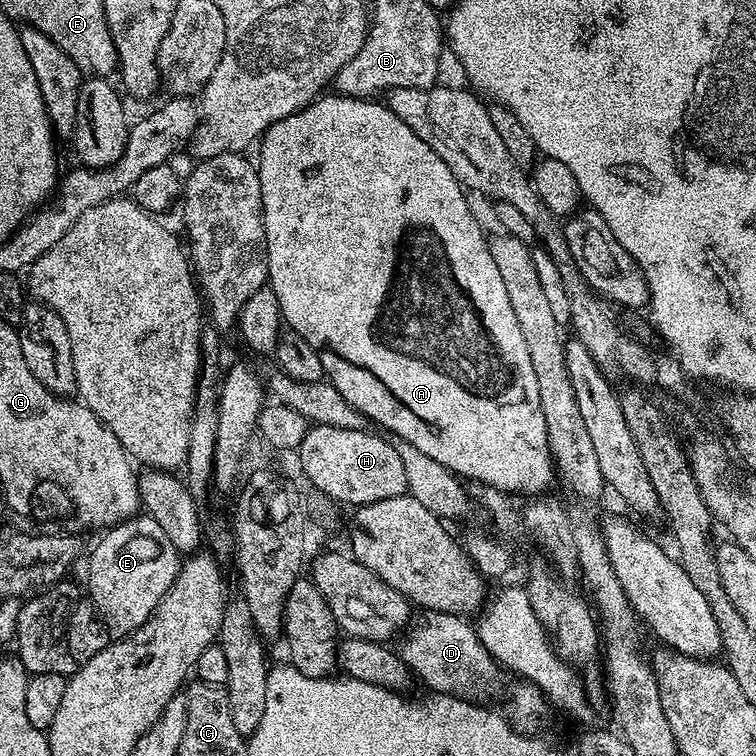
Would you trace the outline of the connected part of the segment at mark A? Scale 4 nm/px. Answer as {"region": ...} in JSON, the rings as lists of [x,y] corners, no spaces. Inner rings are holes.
{"region":[[[339,94],[321,95],[312,101],[300,112],[290,114],[278,122],[274,122],[268,127],[262,139],[259,141],[260,160],[258,159],[258,171],[260,174],[260,185],[262,186],[262,206],[264,207],[264,241],[268,251],[268,284],[280,302],[280,314],[283,323],[293,332],[297,332],[310,346],[314,346],[322,358],[324,375],[331,383],[336,385],[336,389],[352,406],[359,409],[366,418],[376,424],[381,424],[384,428],[389,428],[393,432],[393,437],[410,442],[422,454],[428,458],[434,458],[436,462],[442,462],[457,476],[465,481],[477,480],[478,485],[485,488],[496,488],[505,494],[521,492],[524,498],[535,498],[549,491],[552,479],[557,479],[558,472],[554,467],[552,451],[548,445],[548,435],[546,434],[546,418],[542,418],[542,398],[538,398],[538,377],[534,375],[534,365],[530,362],[530,349],[526,347],[526,337],[522,335],[522,326],[518,326],[518,317],[514,314],[513,307],[510,306],[510,297],[506,295],[506,285],[502,282],[502,274],[498,274],[498,266],[494,266],[492,249],[489,237],[484,237],[484,232],[480,229],[480,224],[476,221],[476,216],[472,213],[472,208],[468,205],[465,189],[451,173],[449,166],[427,145],[426,142],[418,138],[418,135],[406,124],[402,118],[398,118],[383,103],[375,104],[375,99],[359,100],[353,96],[341,96]]]}

